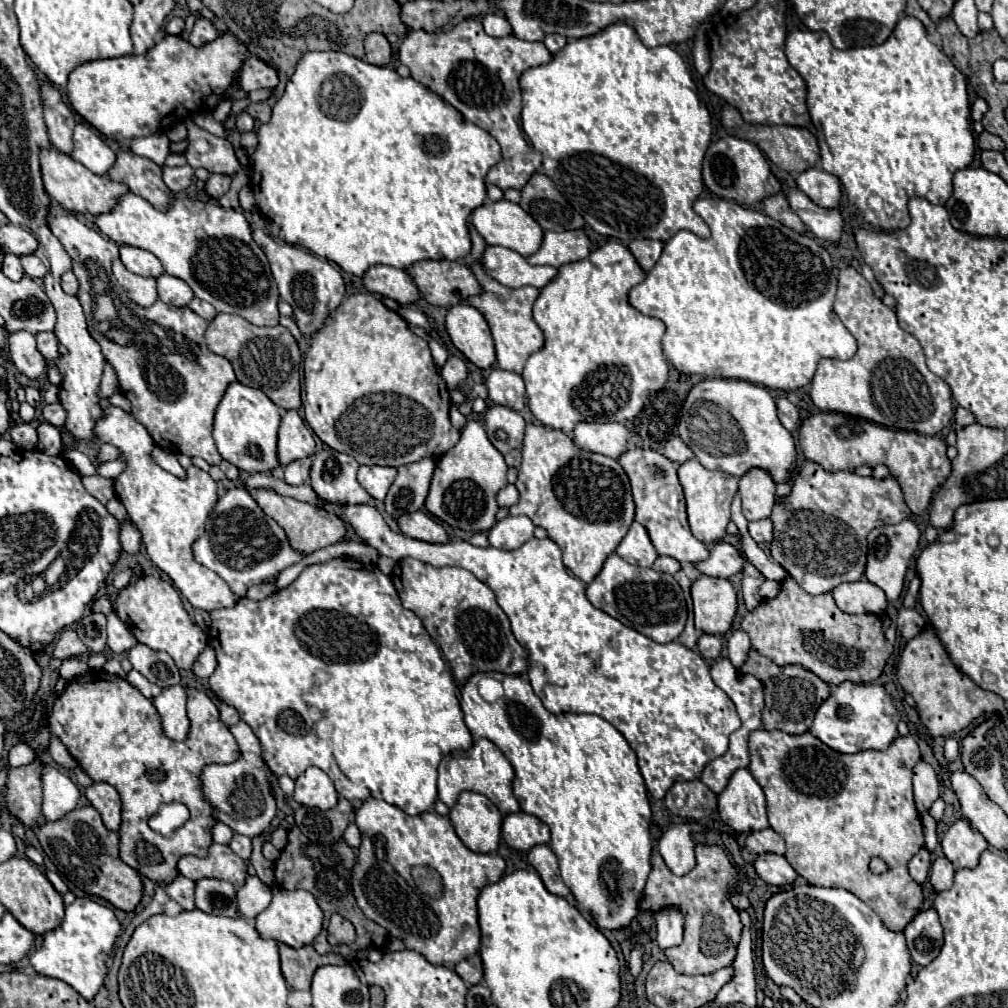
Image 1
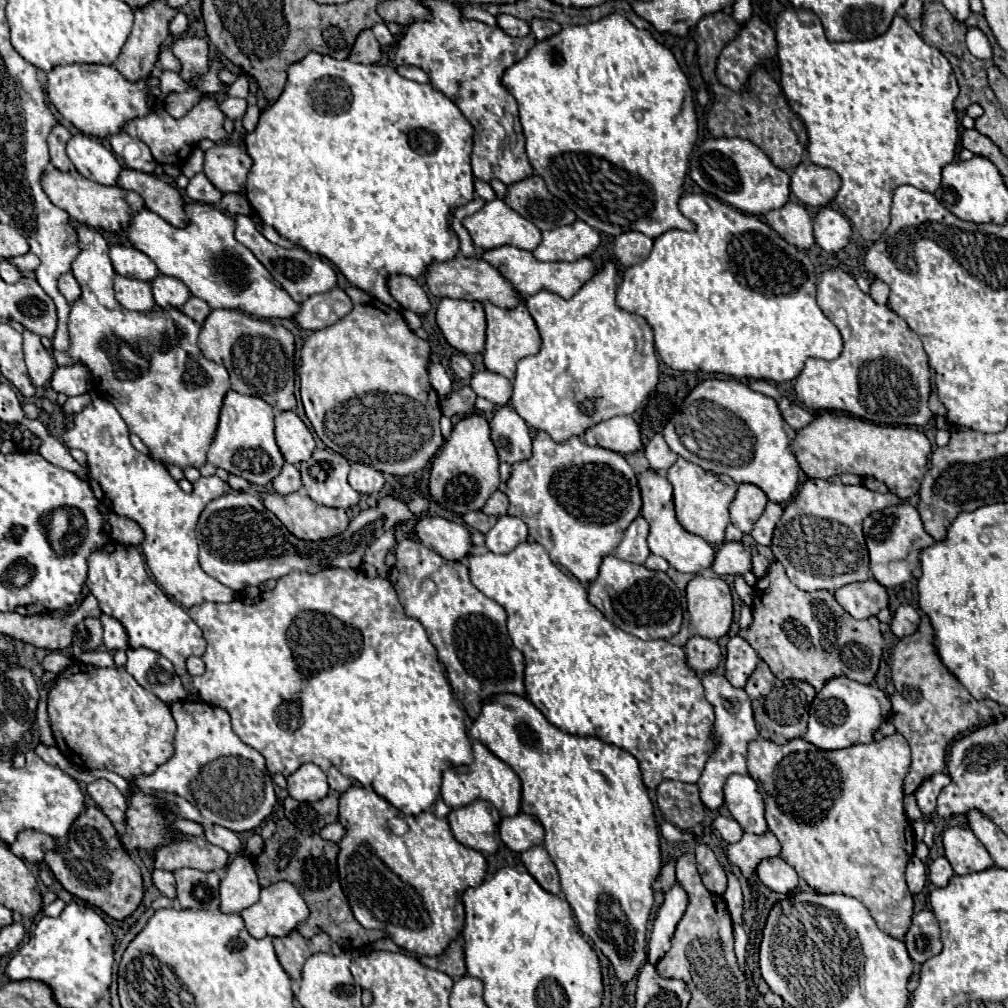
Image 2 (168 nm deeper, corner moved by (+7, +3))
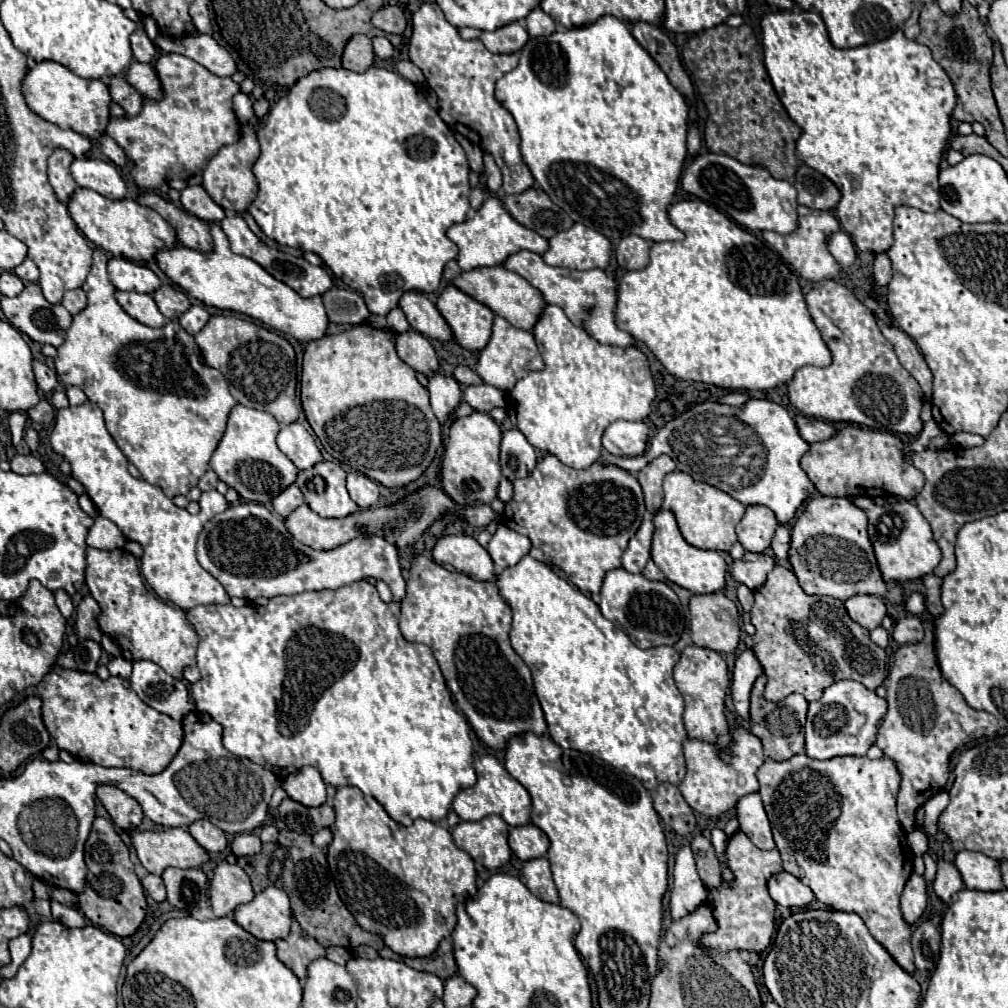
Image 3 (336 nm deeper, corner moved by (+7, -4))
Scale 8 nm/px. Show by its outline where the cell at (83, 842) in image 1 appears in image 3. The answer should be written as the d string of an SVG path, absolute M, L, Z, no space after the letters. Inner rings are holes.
M96 817L92 825L92 833L86 841L86 865L88 865L88 881L80 899L80 911L100 929L110 931L118 937L130 937L136 933L146 915L146 897L142 885L134 873L134 863L130 861L128 847L116 833L110 821Z

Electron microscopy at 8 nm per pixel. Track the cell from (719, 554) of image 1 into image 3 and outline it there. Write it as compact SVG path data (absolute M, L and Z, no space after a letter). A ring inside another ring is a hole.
M744 553L742 559L734 561L732 577L754 591L764 585L764 579L772 567L776 567L776 563L770 553Z

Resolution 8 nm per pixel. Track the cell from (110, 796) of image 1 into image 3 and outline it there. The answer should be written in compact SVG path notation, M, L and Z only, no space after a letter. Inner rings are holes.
M100 785L96 791L96 797L102 801L110 817L120 829L136 829L142 823L142 807L136 799L132 799L128 793L120 791L112 785Z

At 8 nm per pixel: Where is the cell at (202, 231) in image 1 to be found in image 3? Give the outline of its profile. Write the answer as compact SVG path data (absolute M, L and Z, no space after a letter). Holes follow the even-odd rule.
M218 223L210 225L210 233L214 239L214 251L198 253L184 245L176 245L172 249L158 251L156 263L158 267L182 289L186 289L192 297L202 301L204 305L236 311L248 315L252 319L262 321L266 327L286 333L296 341L314 341L326 335L330 325L322 295L316 297L300 297L292 287L274 279L268 271L264 271L258 263L248 257L236 255L230 251L228 239Z

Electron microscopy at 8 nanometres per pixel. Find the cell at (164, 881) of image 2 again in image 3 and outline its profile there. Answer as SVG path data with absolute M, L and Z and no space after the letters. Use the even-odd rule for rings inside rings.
M146 875L142 879L142 887L148 891L148 895L154 899L154 901L164 901L166 899L166 889L164 889L164 883L158 875Z

